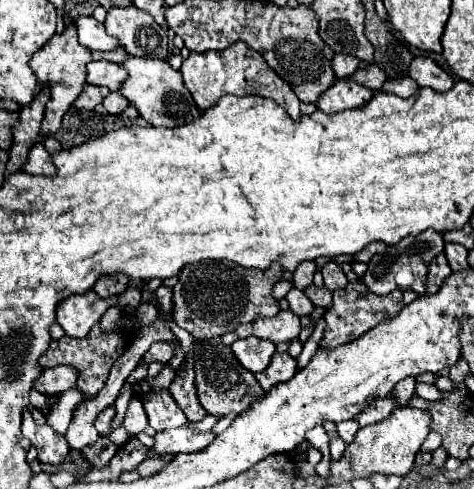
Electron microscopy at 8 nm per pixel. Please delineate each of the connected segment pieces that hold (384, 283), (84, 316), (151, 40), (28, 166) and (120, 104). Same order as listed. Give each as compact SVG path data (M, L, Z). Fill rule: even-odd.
M425 230L417 236L407 236L403 238L399 244L395 246L387 246L387 250L383 254L375 254L369 264L367 264L367 272L361 278L365 282L365 286L373 292L373 294L389 294L395 288L399 290L415 290L419 296L425 292L425 276L427 276L427 268L431 264L431 260L441 254L445 248L445 240L443 234L437 234L435 230Z
M89 290L81 296L63 300L57 306L57 322L67 336L85 338L109 306L111 306L111 298L103 300L93 290Z
M135 6L111 8L107 12L105 30L117 38L119 46L129 54L157 60L169 60L171 56L167 32L147 12Z
M35 142L29 150L29 158L23 166L23 172L27 174L55 174L55 166L51 162L51 156L49 152L43 148L43 142Z
M109 92L103 100L103 106L109 114L121 114L129 106L129 102L119 92Z

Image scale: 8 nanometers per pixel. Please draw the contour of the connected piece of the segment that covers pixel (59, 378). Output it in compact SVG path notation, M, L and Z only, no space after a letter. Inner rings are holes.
M57 366L45 370L41 378L37 378L35 390L39 390L45 396L55 396L73 388L75 384L77 384L77 370L73 370L73 366Z

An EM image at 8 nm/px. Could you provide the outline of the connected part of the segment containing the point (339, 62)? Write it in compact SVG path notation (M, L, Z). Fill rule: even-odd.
M335 54L331 66L333 66L333 72L335 72L337 78L347 78L347 76L351 76L357 70L359 60L349 56L349 54Z

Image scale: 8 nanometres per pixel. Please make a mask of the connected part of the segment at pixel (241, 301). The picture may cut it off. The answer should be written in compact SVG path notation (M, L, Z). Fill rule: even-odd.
M233 262L187 264L173 288L173 320L193 338L205 340L233 332L239 324L253 322L255 318L275 316L279 304L271 296L271 288L281 280L281 276L283 268L279 264L269 266L269 270L243 268Z

